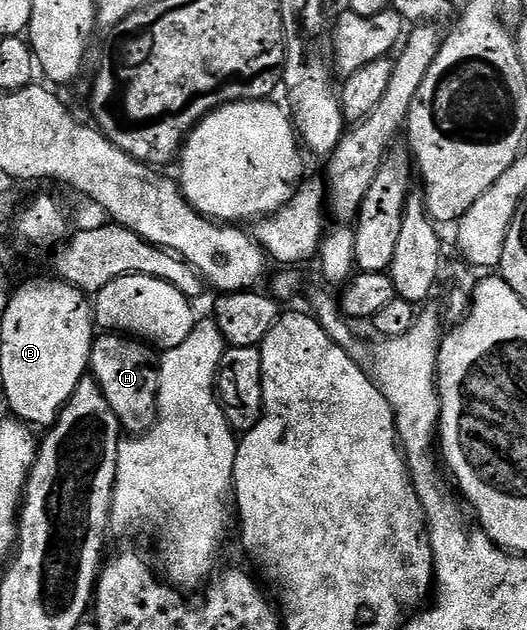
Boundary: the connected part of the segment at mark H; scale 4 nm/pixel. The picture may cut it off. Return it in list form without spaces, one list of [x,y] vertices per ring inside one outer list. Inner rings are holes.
[[[103,332],[91,343],[90,377],[101,388],[120,427],[138,436],[151,429],[159,404],[159,363],[150,345],[121,333]]]

